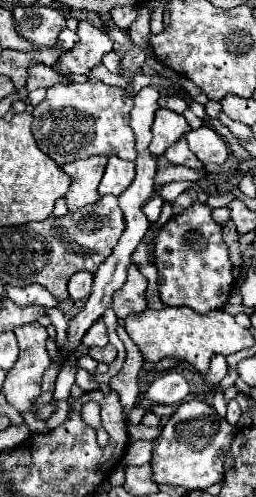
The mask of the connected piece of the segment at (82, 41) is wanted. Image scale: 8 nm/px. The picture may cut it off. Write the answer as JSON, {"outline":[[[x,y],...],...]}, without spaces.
{"outline":[[[79,22],[77,30],[79,42],[65,52],[53,66],[59,74],[89,74],[95,66],[101,64],[103,54],[113,50],[113,40],[99,28],[89,22]]]}

